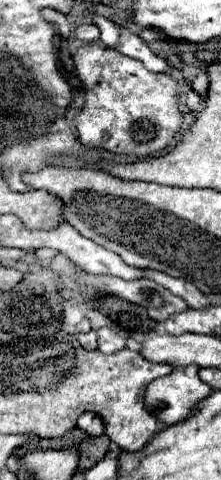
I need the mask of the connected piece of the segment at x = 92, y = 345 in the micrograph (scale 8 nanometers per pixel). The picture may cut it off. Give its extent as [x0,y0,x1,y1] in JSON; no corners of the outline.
[76,329,98,351]

